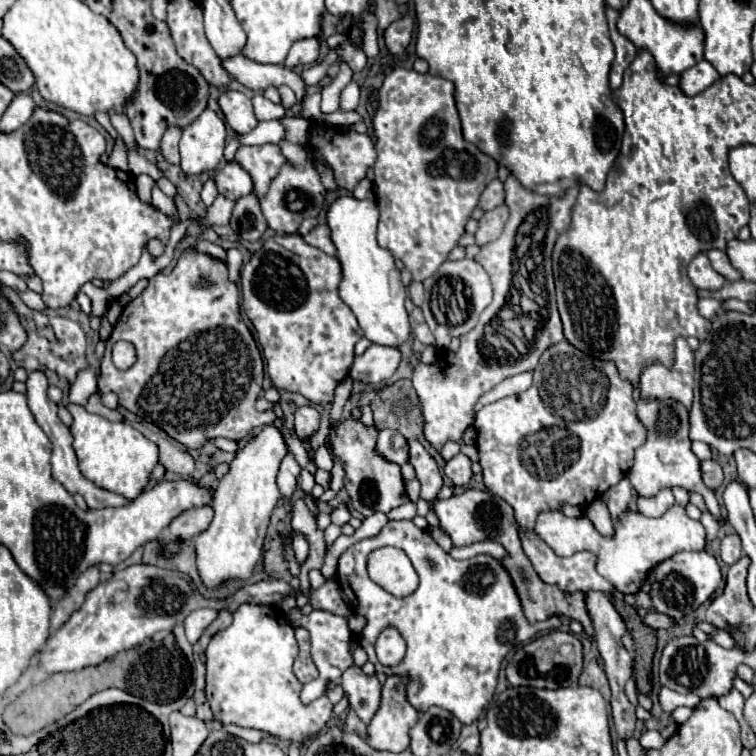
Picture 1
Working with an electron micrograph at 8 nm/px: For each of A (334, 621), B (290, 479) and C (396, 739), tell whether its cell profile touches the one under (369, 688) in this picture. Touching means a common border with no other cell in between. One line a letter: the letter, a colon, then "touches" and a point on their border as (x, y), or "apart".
A: touches (343, 672)
B: apart
C: touches (379, 704)

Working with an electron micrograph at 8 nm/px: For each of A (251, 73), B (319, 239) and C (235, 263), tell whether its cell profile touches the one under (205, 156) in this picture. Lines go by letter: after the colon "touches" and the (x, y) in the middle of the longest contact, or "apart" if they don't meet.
A: apart
B: apart
C: apart

